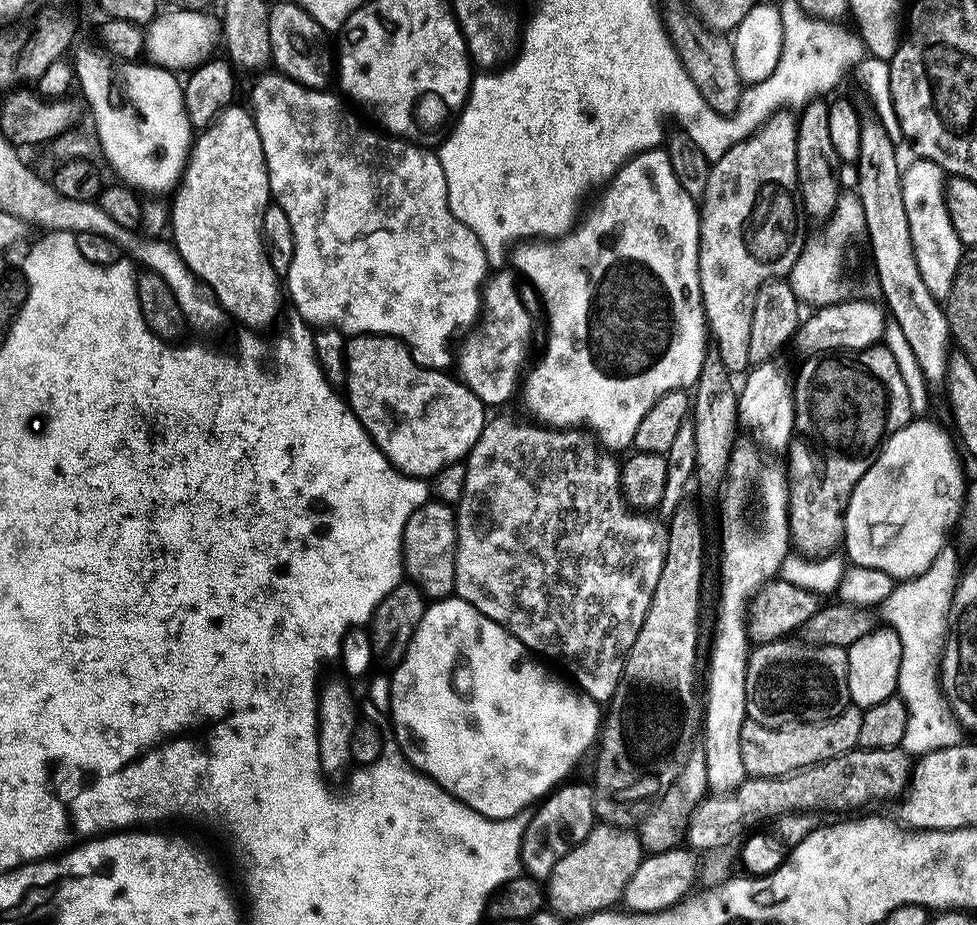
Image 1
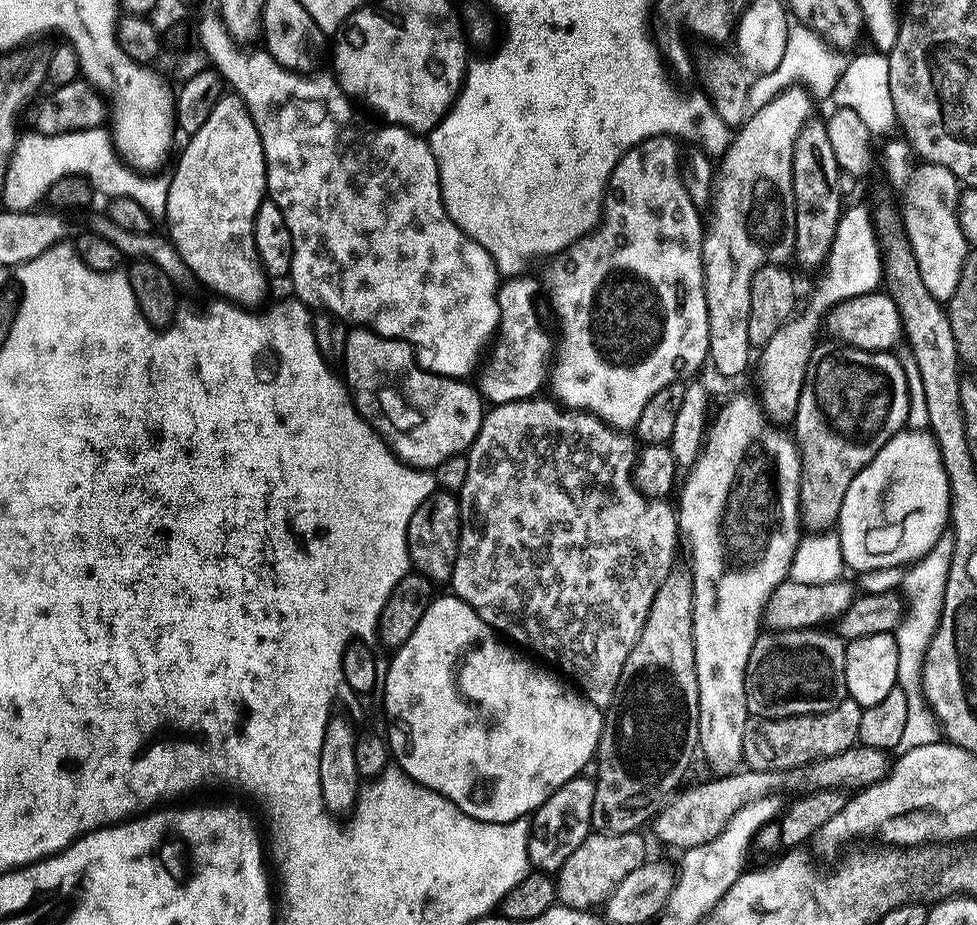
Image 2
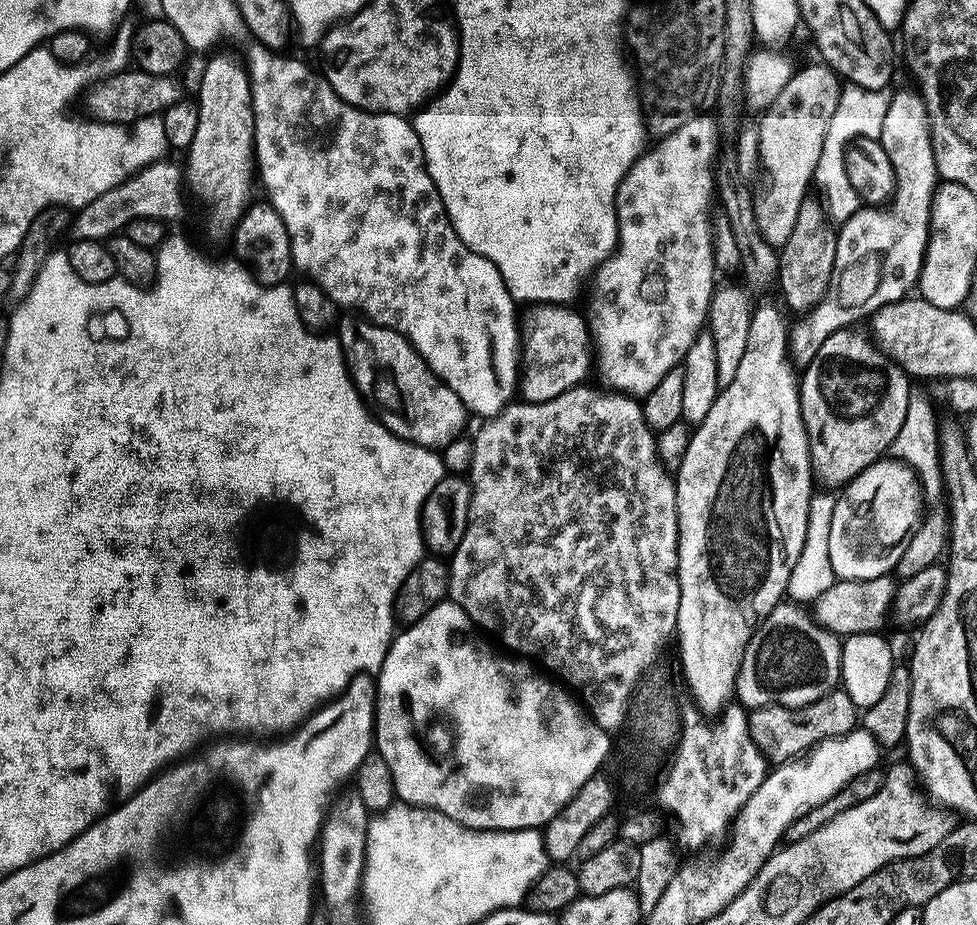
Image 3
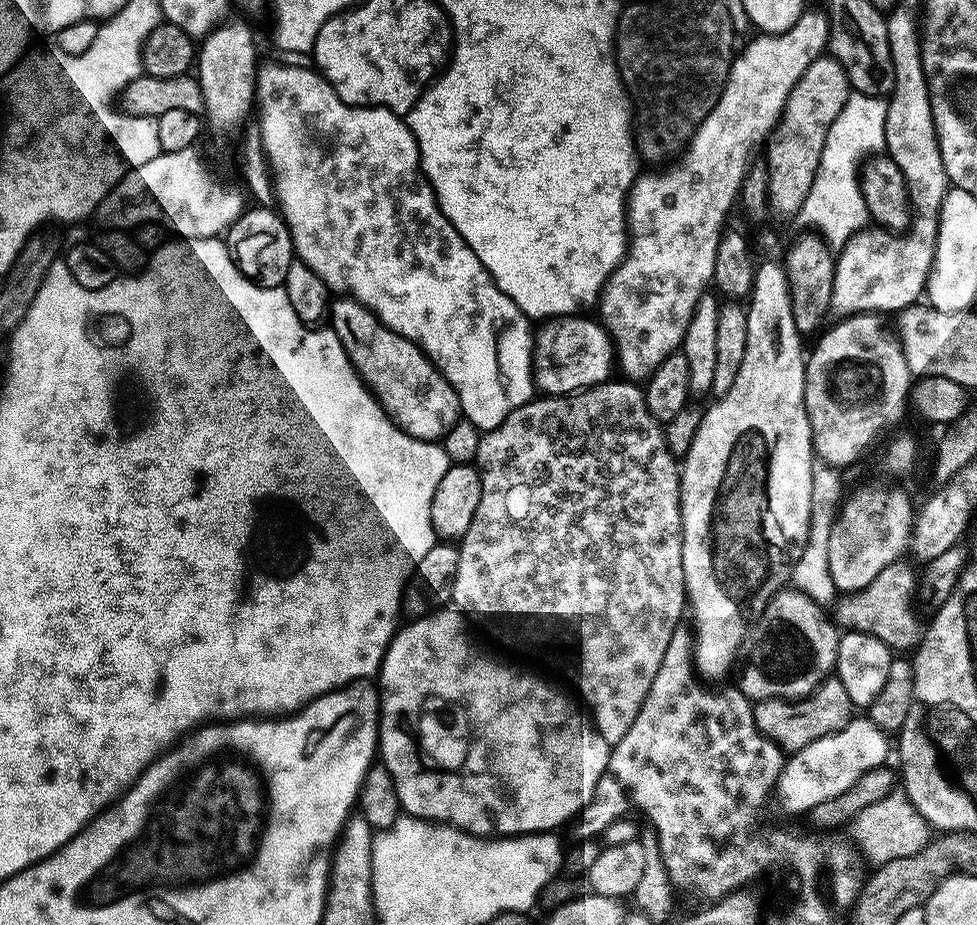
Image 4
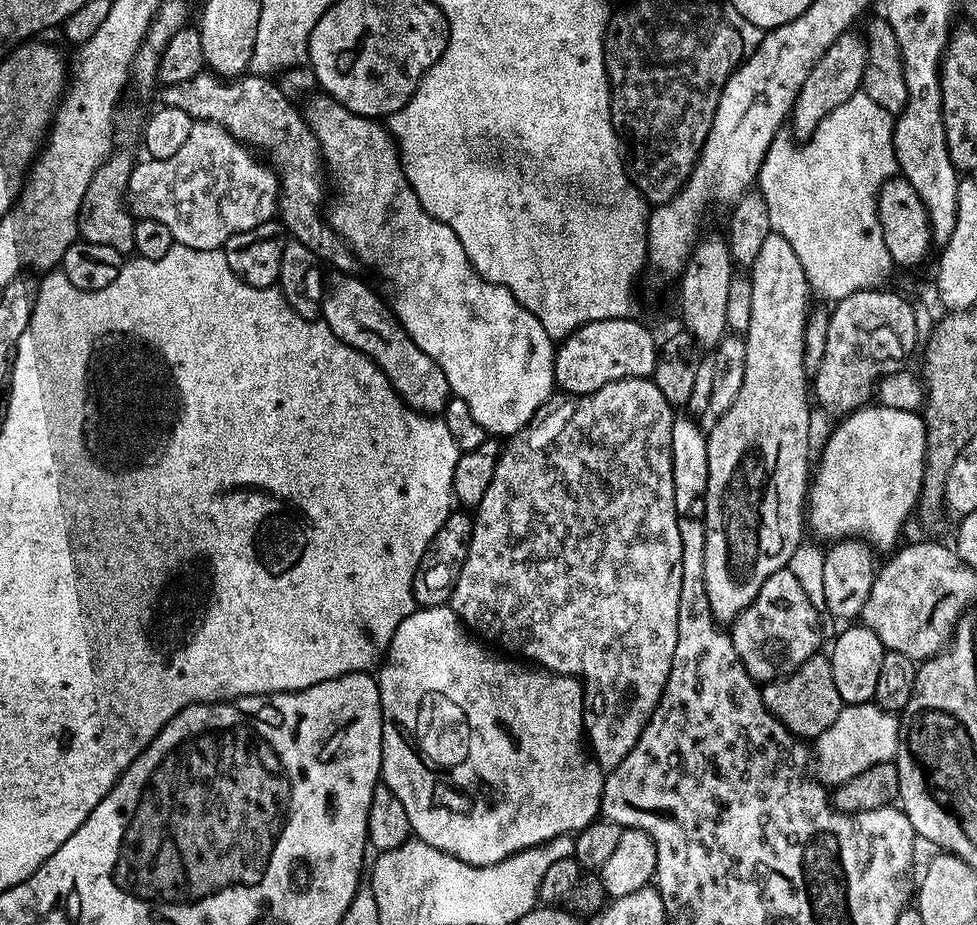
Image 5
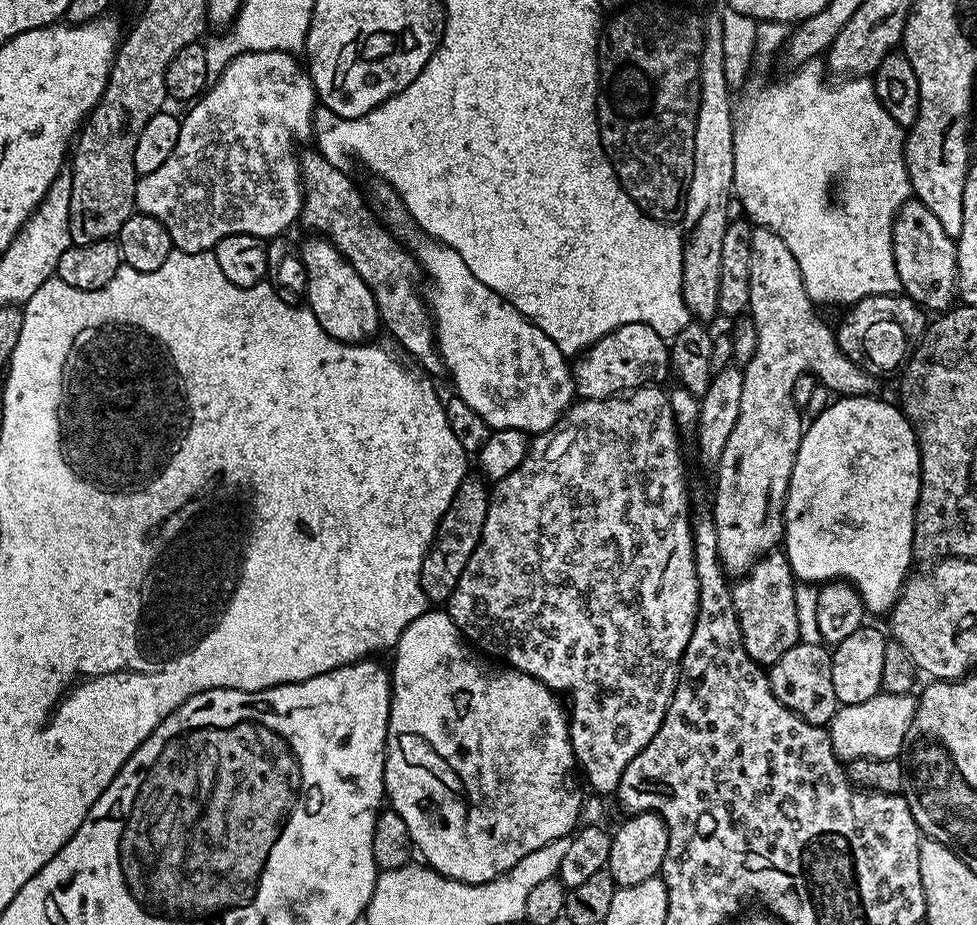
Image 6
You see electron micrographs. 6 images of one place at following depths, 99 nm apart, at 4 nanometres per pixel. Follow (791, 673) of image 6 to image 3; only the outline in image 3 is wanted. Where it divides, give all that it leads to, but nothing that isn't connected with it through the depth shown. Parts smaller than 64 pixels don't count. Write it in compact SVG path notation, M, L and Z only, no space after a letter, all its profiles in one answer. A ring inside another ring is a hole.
M843 690L826 694L818 702L801 708L753 708L748 712L748 729L754 746L764 755L769 765L786 764L797 756L803 756L809 750L821 744L823 740L832 740L835 736L844 736L858 724L856 703Z

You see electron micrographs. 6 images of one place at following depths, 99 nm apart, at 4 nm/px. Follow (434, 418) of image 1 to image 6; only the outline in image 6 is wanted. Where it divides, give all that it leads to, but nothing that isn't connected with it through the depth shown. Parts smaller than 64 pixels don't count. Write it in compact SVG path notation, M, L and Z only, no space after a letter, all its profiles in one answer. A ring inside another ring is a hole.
M308 238L305 244L299 245L302 266L306 266L306 307L316 315L322 330L330 334L335 340L343 344L363 344L371 341L377 331L381 331L380 311L374 302L374 294L370 294L370 286L358 278L358 270L348 261L344 255L336 249L329 240L323 238Z

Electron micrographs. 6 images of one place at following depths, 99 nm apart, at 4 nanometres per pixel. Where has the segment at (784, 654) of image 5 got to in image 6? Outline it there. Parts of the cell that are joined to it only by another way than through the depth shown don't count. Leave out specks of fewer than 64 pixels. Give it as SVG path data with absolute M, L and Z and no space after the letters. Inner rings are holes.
M773 550L760 560L757 560L749 572L745 572L731 585L734 610L738 614L738 622L742 630L742 642L746 646L746 654L754 658L754 662L761 666L771 666L790 650L800 640L798 613L795 610L795 590L798 581L792 574L792 567L788 565L783 551Z

